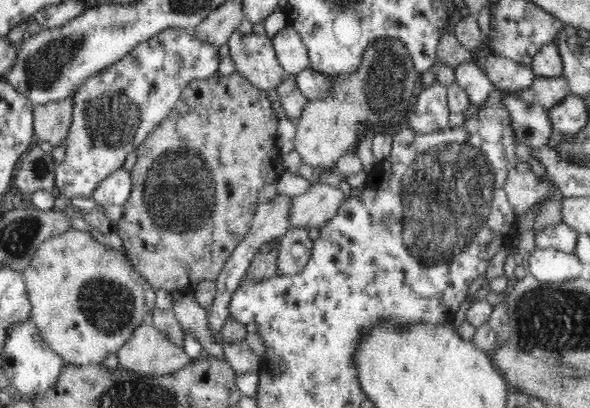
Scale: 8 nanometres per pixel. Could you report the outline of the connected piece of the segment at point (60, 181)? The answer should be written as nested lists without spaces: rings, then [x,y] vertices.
[[[171,28],[162,30],[147,42],[141,42],[117,63],[85,80],[71,95],[72,122],[64,141],[65,159],[56,164],[55,190],[68,198],[91,198],[97,186],[115,170],[121,169],[127,155],[169,115],[180,100],[189,81],[205,79],[218,73],[220,46],[202,43],[193,31]]]

